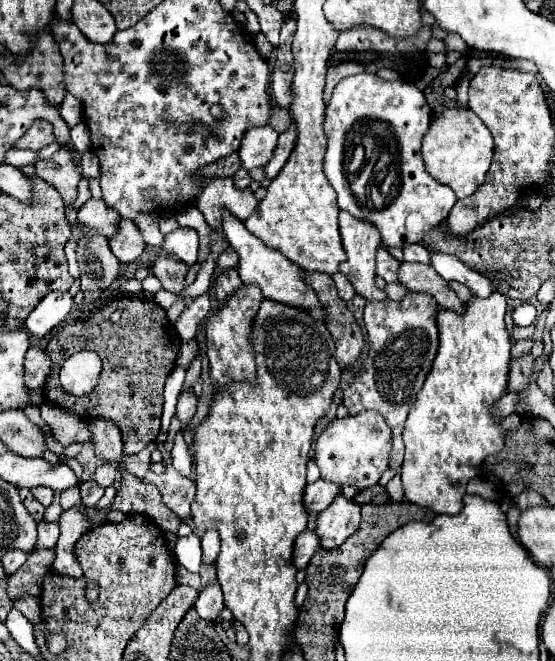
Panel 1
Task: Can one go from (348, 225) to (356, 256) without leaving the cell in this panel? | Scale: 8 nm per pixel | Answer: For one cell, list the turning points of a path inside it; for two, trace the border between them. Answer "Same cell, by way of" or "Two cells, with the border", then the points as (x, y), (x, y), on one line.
Same cell, by way of (351, 242)

